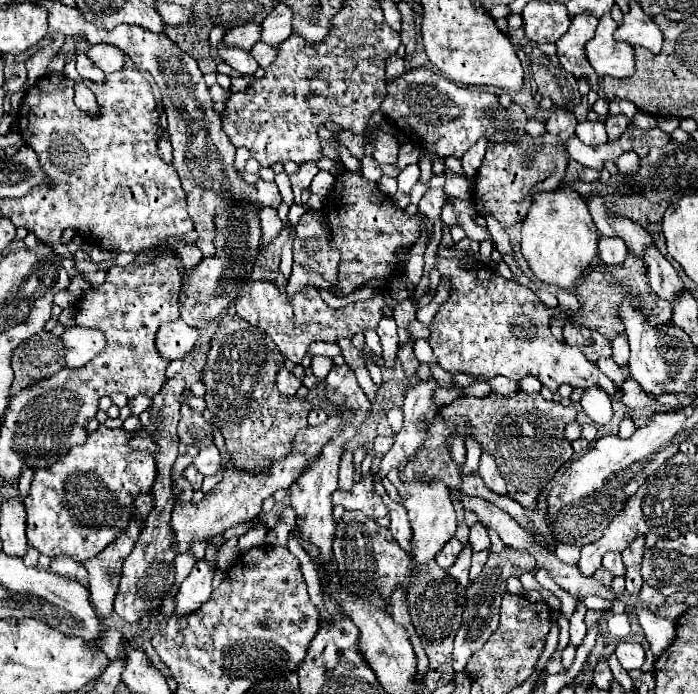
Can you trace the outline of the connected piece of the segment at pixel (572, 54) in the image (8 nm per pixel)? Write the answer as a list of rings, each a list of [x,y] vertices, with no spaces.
[[[579,14],[571,18],[571,26],[565,36],[557,40],[557,56],[561,66],[575,74],[575,78],[587,78],[589,86],[597,92],[599,90],[599,76],[589,66],[589,60],[585,56],[585,44],[593,38],[597,28],[597,18],[589,14]]]

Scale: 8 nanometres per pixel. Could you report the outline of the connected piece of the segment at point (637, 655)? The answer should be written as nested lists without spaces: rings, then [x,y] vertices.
[[[619,642],[615,648],[615,654],[625,670],[641,668],[645,664],[645,650],[641,644],[635,642]]]

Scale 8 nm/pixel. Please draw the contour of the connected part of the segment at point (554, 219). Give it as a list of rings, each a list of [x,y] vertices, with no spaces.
[[[563,186],[555,192],[541,192],[533,198],[529,214],[523,220],[521,254],[529,262],[537,280],[569,290],[591,266],[597,254],[597,238],[599,232],[585,200],[571,186]]]

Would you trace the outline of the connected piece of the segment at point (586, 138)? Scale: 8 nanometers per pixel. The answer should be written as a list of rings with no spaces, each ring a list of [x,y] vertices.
[[[585,120],[585,122],[579,122],[577,124],[577,130],[575,130],[577,138],[589,146],[597,146],[597,144],[603,144],[607,142],[607,132],[605,132],[605,126],[603,122],[591,122],[591,120]]]

